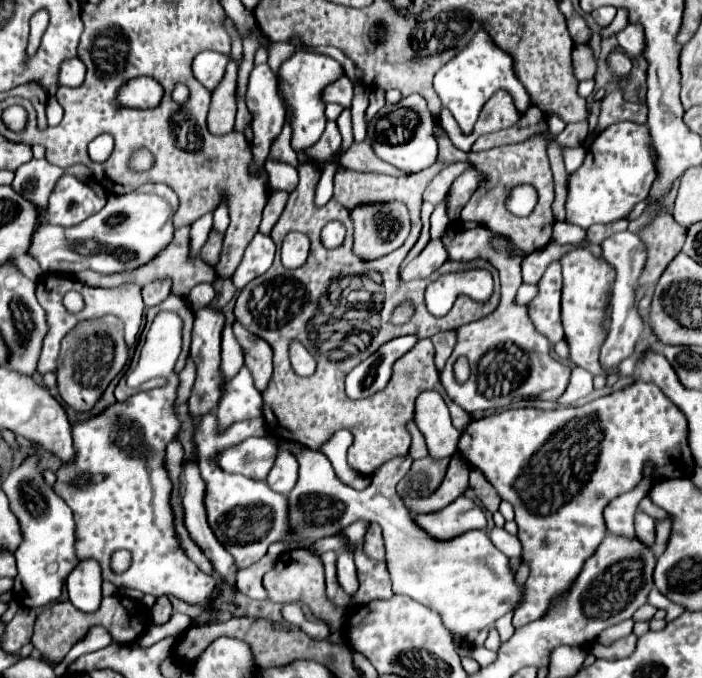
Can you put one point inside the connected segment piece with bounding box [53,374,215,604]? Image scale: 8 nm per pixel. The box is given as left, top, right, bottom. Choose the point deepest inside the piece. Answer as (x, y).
(129, 510)

